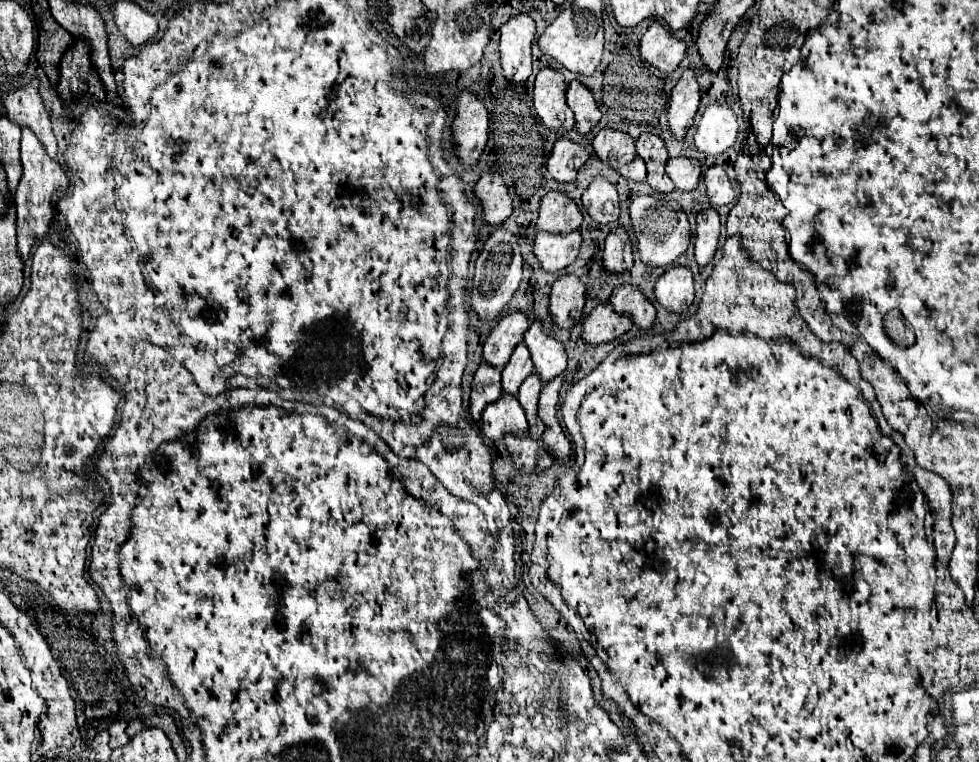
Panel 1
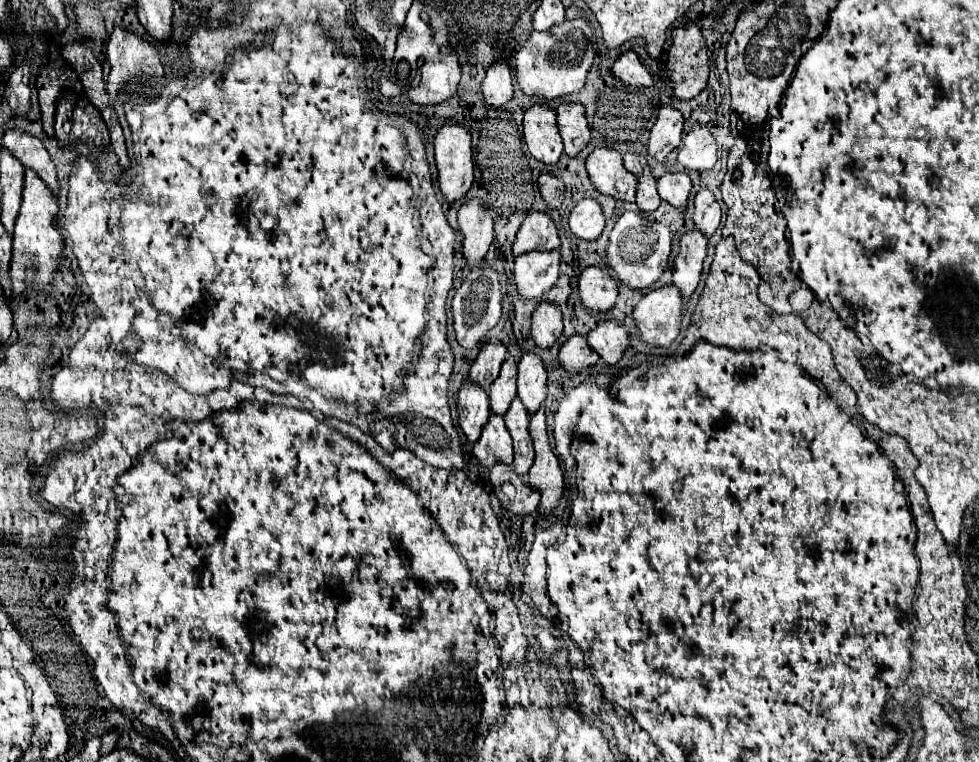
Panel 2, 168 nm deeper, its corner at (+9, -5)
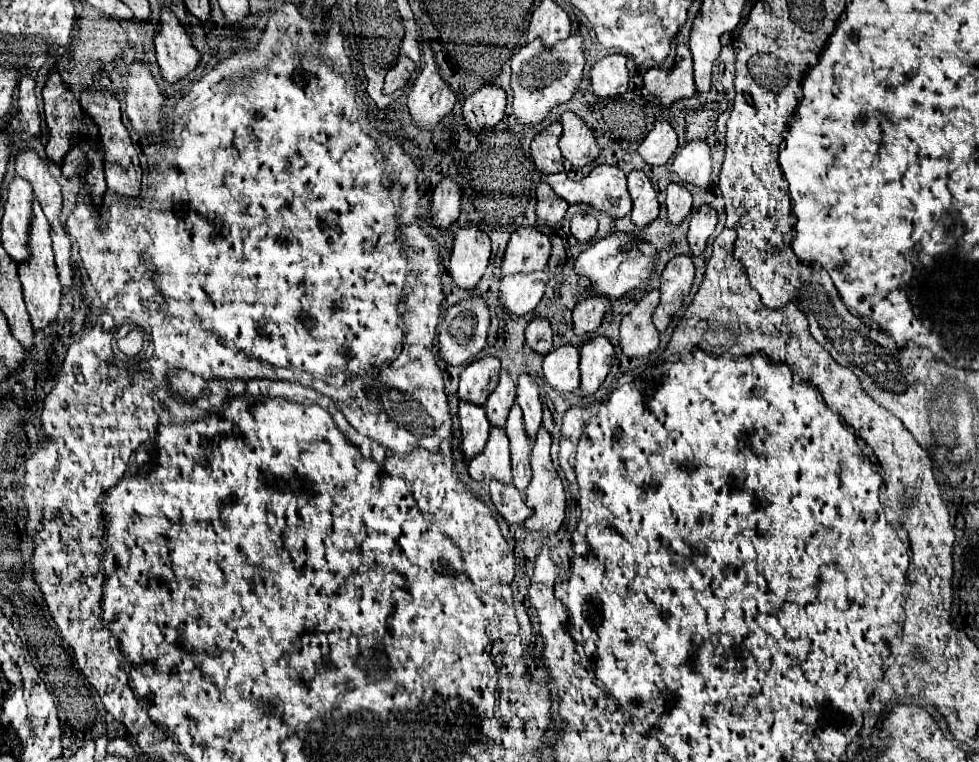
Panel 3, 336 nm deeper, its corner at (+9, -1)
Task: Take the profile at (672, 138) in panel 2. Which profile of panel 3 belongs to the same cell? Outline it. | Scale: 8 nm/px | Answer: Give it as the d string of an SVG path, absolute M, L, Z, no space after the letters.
M657 121L653 131L645 137L645 141L639 145L639 155L645 159L649 165L665 165L669 157L677 149L677 133L671 127L669 121Z

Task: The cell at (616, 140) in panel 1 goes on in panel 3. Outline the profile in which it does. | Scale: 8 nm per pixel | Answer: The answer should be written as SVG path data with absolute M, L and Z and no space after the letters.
M601 163L583 181L571 181L565 173L543 175L541 181L549 183L553 187L553 191L559 193L559 197L567 199L569 203L589 203L595 209L601 209L601 211L605 211L605 213L609 213L613 217L623 217L623 215L631 213L631 197L629 197L629 191L627 191L625 173L617 165Z

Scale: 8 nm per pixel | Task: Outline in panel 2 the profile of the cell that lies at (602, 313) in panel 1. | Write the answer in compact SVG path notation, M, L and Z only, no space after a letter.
M581 335L567 339L559 349L559 365L569 375L577 375L589 369L591 365L595 365L597 361L599 361L599 355L595 355L591 347L587 347L587 339Z

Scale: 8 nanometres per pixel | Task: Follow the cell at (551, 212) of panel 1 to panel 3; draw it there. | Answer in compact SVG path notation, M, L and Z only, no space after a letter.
M519 227L511 233L505 257L503 257L503 275L513 273L531 273L543 269L551 255L551 239L539 227Z

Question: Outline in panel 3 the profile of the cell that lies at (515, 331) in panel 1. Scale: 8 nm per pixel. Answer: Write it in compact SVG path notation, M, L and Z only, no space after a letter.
M483 357L469 363L461 373L459 391L457 391L459 399L475 405L485 405L487 397L497 387L499 371L501 365L497 357Z

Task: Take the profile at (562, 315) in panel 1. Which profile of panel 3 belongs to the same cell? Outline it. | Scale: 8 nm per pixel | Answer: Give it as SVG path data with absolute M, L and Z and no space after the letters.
M533 317L533 321L525 329L525 339L527 339L527 345L533 351L537 351L541 355L547 355L553 349L551 323L545 317Z

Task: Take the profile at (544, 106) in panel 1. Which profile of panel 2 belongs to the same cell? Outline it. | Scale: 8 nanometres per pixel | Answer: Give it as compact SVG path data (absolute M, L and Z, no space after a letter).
M533 105L525 113L525 143L529 147L529 153L547 165L553 165L559 161L559 155L563 153L561 135L557 129L557 115L553 109L547 109L543 105Z

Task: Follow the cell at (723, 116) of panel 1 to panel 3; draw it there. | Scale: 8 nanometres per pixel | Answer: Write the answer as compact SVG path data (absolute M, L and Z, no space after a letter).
M705 139L687 141L673 157L673 171L681 181L707 187L711 183L711 151Z

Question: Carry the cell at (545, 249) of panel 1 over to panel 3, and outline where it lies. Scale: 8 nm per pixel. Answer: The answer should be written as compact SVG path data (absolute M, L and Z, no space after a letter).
M547 271L531 275L507 275L499 283L499 303L513 315L531 313L541 301L547 285Z

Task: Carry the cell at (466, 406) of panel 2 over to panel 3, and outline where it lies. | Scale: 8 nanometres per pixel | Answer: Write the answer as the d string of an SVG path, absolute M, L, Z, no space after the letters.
M459 401L459 423L463 433L465 457L471 459L479 451L483 451L489 437L491 423L485 417L483 407L475 407L473 403L461 403L461 401Z

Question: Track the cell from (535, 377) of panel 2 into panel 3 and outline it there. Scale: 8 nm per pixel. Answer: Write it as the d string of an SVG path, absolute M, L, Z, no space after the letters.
M527 373L519 375L517 379L517 403L523 409L525 431L533 439L541 425L541 397L535 379Z

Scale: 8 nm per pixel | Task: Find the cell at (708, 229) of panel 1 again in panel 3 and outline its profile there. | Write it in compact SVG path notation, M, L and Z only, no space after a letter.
M677 255L661 273L661 303L653 313L655 327L663 333L675 313L681 309L683 299L689 295L695 277L695 265L689 255Z

